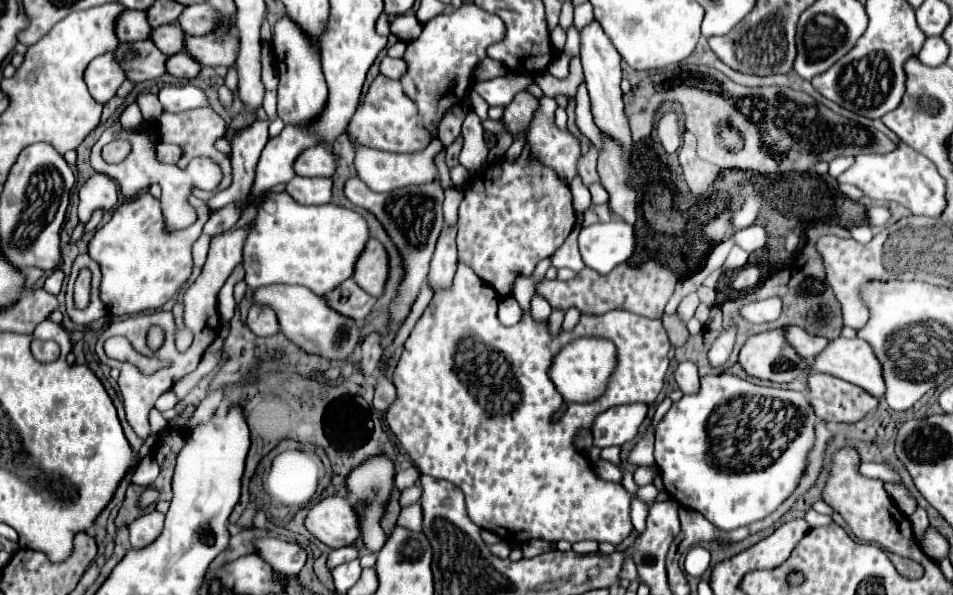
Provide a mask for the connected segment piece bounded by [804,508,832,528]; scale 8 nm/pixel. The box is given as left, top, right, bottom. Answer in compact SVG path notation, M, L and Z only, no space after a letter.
M810 508L806 514L804 514L804 520L806 520L806 522L812 526L812 528L814 528L814 526L824 526L826 522L828 522L828 524L832 522L832 518L830 518L830 516L818 514L818 512L816 512L816 510L812 510L812 508Z

